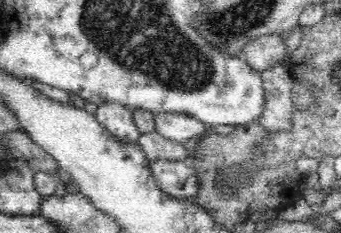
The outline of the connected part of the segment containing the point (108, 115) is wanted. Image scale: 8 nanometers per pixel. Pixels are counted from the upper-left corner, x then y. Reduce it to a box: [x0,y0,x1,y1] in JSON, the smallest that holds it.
[97,103,141,143]

